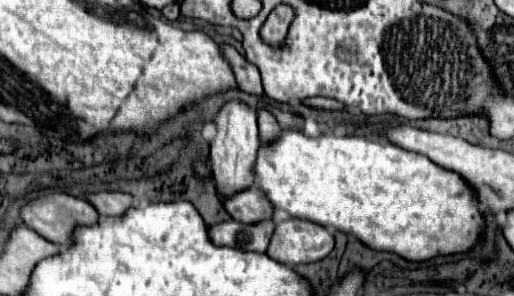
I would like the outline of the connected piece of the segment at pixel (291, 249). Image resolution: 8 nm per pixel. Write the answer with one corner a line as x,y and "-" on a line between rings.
289,218
277,224
267,256
281,264
307,264
323,260
335,246
333,234
309,220

